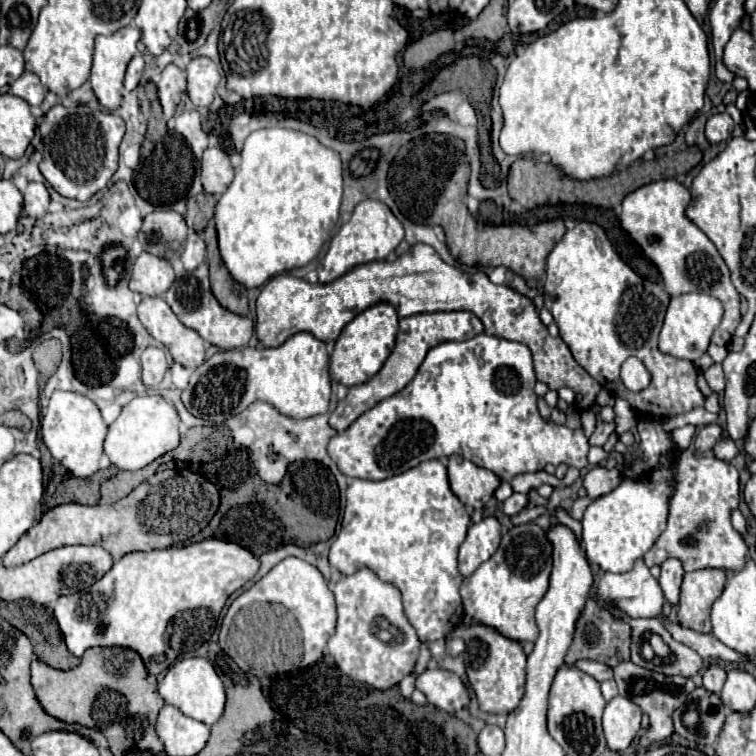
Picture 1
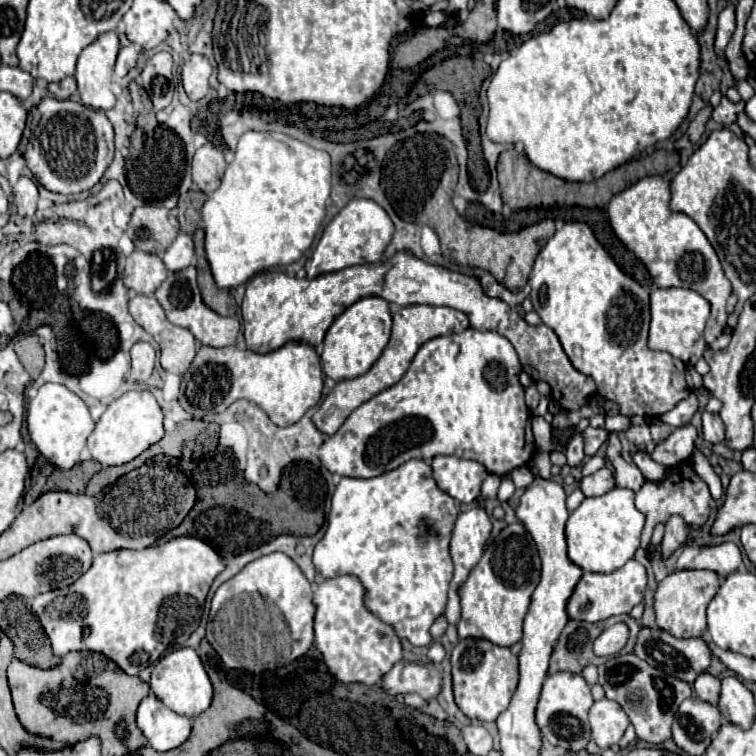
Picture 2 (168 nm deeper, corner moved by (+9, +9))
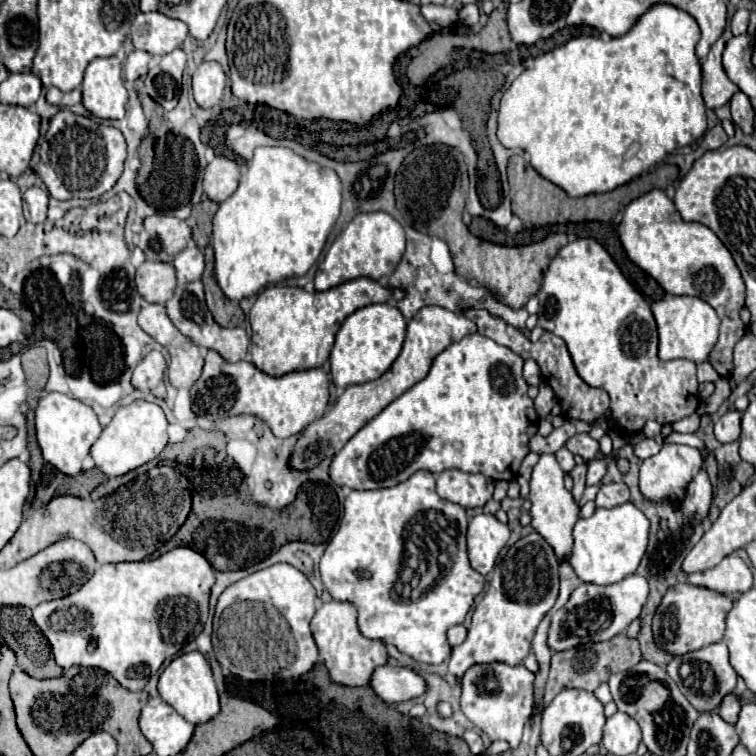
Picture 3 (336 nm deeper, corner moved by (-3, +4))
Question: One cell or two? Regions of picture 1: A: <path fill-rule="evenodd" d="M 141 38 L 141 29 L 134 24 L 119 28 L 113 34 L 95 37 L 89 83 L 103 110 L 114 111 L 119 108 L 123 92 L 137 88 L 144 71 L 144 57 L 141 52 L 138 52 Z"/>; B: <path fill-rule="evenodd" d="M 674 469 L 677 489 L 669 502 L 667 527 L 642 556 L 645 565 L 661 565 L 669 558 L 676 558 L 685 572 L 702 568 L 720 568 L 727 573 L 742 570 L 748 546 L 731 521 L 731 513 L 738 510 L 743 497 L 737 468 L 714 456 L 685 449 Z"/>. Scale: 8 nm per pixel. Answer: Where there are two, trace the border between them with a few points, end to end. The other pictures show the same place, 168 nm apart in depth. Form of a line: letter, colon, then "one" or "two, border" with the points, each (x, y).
A: two, border (137, 52), (126, 65), (123, 77), (124, 91)
B: one

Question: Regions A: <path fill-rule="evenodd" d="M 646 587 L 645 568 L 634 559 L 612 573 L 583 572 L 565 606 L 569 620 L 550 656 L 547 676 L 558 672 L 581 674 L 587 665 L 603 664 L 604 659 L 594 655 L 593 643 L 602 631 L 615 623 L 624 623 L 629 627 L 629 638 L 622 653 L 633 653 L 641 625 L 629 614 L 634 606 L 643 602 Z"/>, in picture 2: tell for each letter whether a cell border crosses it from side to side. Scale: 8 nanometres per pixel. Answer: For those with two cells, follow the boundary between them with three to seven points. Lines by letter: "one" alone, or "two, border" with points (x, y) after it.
A: two, border (628, 614), (615, 614), (597, 622), (569, 620)

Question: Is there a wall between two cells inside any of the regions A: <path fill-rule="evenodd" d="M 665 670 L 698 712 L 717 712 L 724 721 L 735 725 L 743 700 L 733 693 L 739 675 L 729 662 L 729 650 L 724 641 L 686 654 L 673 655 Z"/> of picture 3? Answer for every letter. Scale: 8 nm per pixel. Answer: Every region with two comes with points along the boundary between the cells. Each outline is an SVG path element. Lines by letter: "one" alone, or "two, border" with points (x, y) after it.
A: two, border (732, 693), (727, 693), (722, 698), (716, 708), (717, 711)

